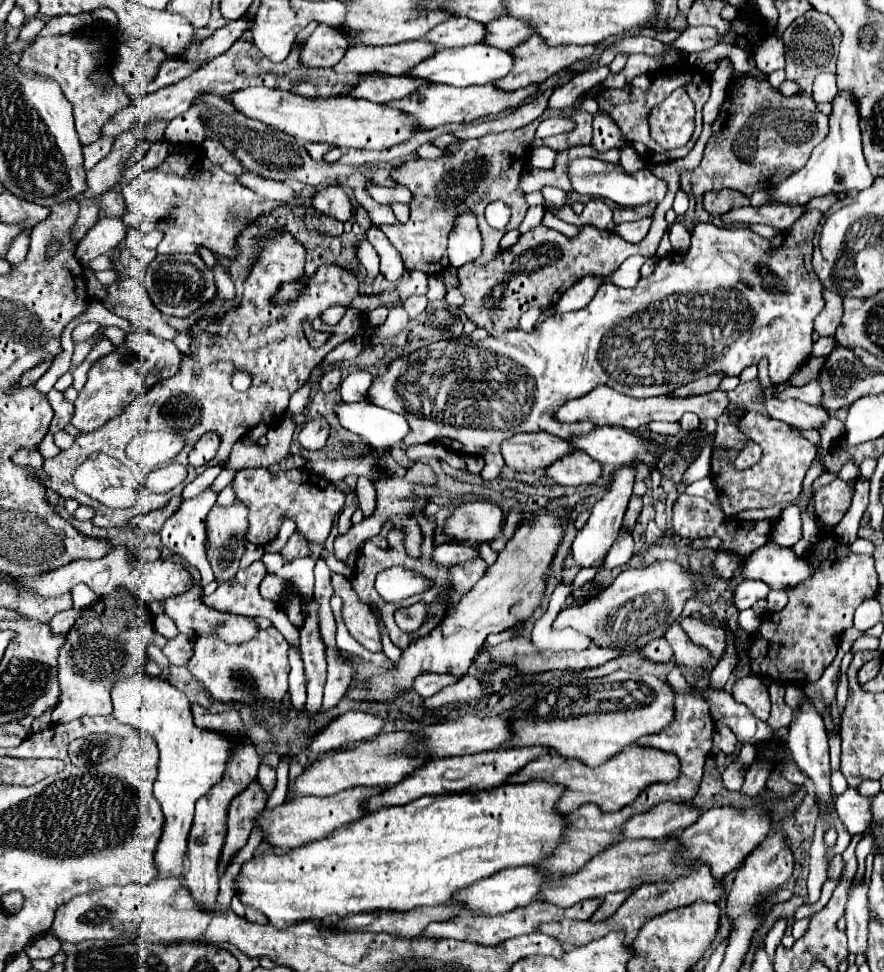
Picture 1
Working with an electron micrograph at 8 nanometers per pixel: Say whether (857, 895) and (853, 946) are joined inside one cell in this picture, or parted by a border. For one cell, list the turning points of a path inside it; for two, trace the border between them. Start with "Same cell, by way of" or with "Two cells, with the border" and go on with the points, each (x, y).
Same cell, by way of (851, 920)

